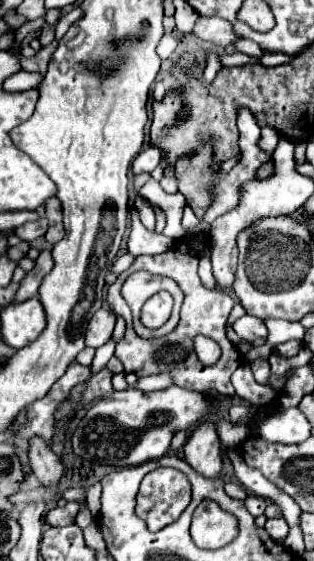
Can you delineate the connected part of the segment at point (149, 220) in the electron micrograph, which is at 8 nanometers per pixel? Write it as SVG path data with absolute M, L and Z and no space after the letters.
M137 195L137 197L135 197L135 207L137 207L139 215L141 215L141 223L143 223L149 231L153 231L153 229L155 229L155 207L157 207L157 205L149 203L143 195Z

